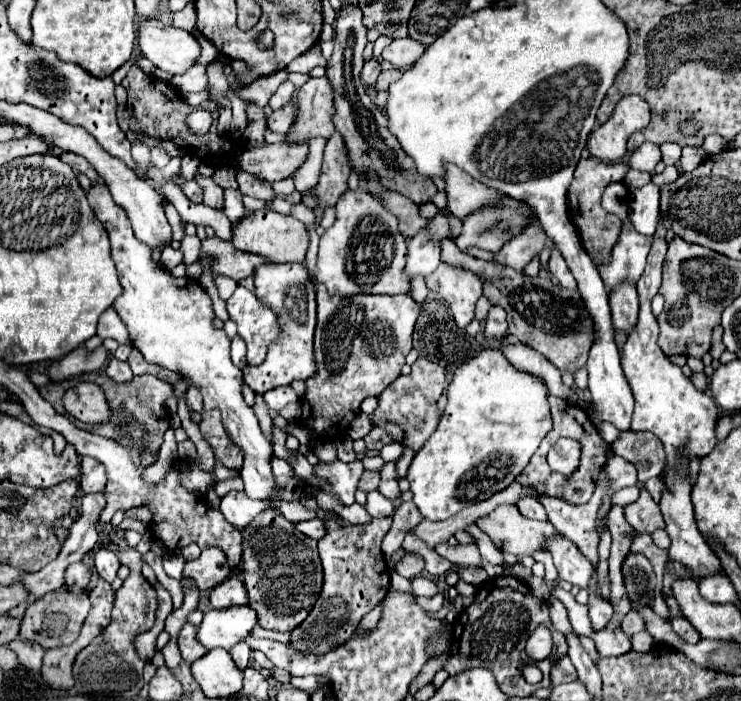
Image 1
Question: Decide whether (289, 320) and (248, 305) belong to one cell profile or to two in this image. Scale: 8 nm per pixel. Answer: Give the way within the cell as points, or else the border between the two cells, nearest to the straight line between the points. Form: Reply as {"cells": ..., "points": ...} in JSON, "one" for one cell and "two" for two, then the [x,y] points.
{"cells":"two","points":[[273,344],[281,339],[283,335],[278,315],[274,314],[274,311],[270,310],[267,306],[264,306],[256,298],[255,292]]}

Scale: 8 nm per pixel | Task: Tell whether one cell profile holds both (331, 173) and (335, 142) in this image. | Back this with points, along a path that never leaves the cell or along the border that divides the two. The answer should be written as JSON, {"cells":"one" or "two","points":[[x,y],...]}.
{"cells":"one","points":[[330,158]]}

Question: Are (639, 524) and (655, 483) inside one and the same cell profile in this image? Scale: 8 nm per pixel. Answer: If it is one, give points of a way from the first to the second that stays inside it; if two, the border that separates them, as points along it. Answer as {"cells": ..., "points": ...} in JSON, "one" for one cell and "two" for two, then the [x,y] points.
{"cells":"two","points":[[642,487],[645,490],[647,490],[647,492],[649,492],[649,494],[652,496],[652,499],[657,504],[659,504]]}

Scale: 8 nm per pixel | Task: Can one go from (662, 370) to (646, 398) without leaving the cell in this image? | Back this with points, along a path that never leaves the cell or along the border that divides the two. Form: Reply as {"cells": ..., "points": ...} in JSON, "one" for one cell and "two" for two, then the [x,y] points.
{"cells":"one","points":[[645,397]]}

